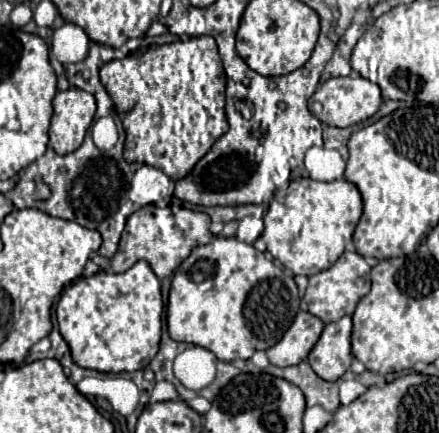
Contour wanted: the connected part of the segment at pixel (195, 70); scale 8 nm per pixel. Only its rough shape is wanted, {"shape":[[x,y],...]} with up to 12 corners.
{"shape":[[212,37],[100,69],[128,163],[186,177],[228,131]]}

